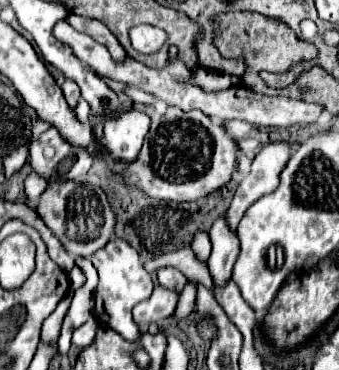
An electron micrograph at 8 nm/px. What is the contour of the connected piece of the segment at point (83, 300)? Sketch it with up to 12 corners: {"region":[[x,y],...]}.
{"region":[[76,258],[86,282],[74,290],[58,352],[68,352],[72,332],[92,318],[98,284],[90,258]]}

